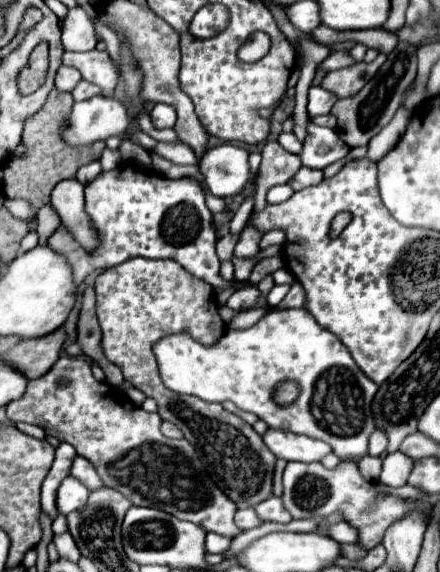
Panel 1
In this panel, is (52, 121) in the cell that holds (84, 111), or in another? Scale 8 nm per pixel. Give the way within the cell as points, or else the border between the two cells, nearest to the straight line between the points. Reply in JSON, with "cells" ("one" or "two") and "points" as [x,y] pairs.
{"cells":"two","points":[[75,102],[74,106],[71,106],[68,120],[63,128],[61,128],[61,138],[68,145],[73,146],[91,145],[99,140],[105,141]]}

